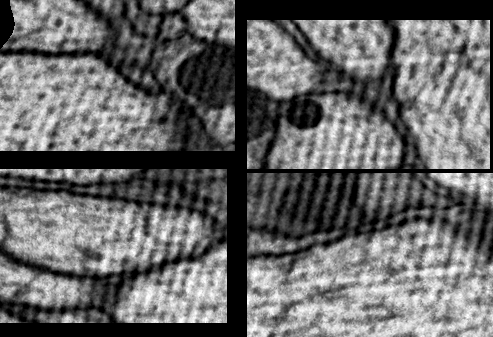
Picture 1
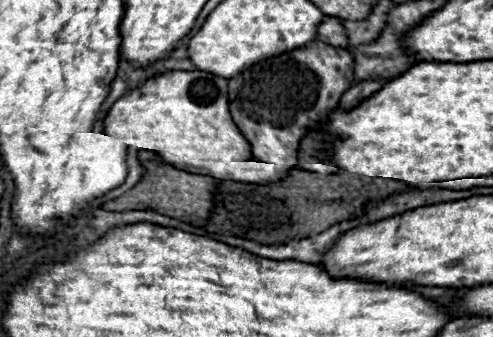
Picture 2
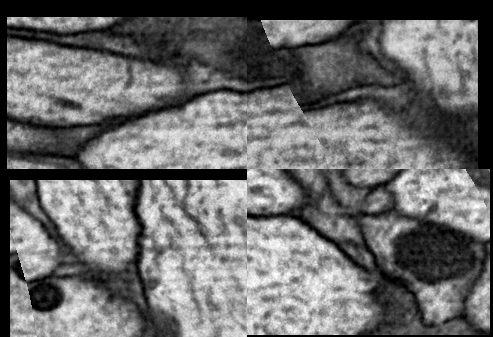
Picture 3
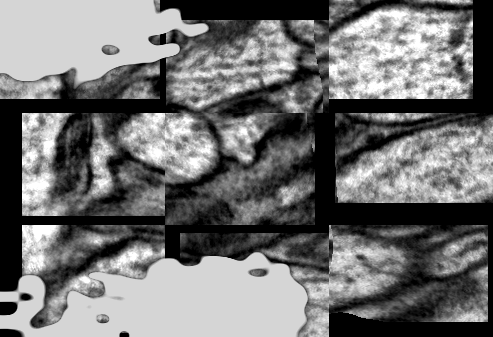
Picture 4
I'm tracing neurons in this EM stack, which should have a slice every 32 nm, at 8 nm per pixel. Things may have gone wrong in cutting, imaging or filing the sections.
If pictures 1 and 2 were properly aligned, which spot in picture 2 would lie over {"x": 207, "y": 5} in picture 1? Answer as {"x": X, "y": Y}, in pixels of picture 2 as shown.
{"x": 292, "y": 9}

